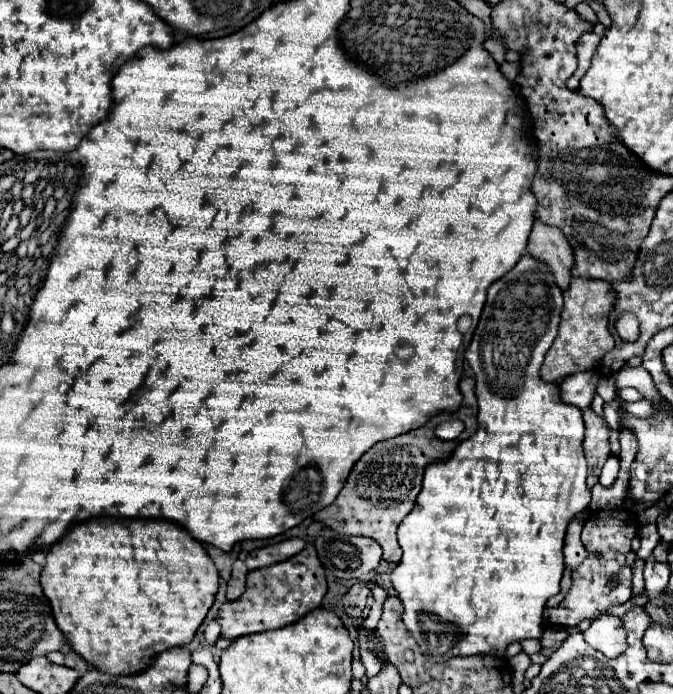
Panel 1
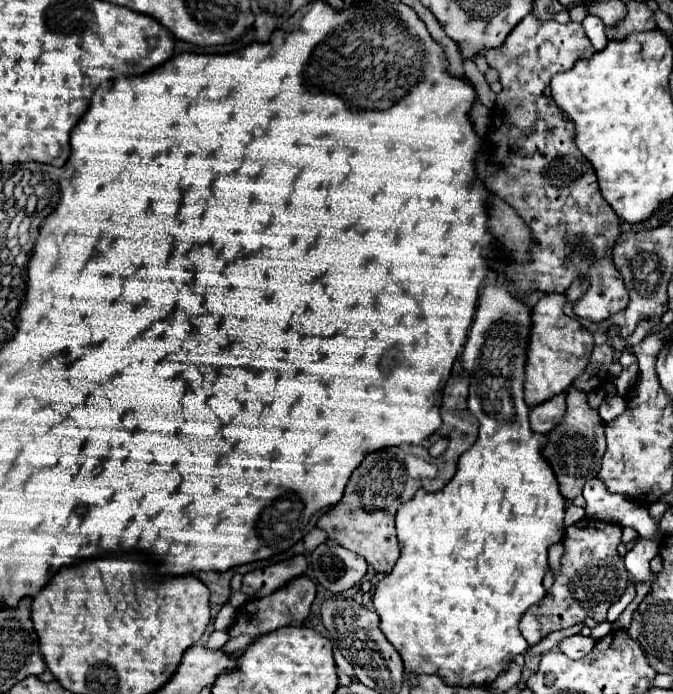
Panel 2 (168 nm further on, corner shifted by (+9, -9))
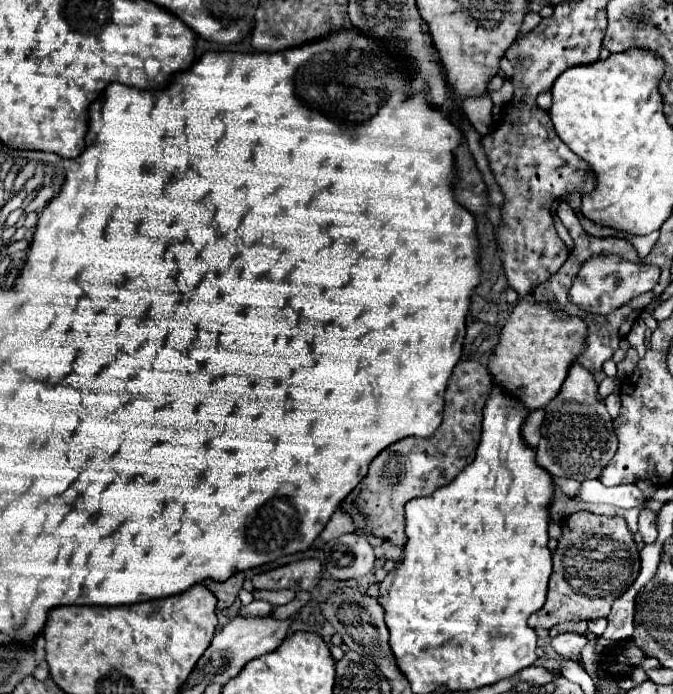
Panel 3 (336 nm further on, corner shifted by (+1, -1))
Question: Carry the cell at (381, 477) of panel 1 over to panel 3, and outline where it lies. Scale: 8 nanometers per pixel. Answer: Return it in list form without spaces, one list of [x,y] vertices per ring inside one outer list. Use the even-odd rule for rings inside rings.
[[[460,361],[446,389],[444,425],[436,431],[436,435],[428,441],[406,437],[374,457],[368,475],[340,505],[340,509],[354,521],[358,533],[390,541],[400,549],[406,545],[404,503],[448,485],[466,465],[472,463],[472,451],[476,451],[482,433],[482,409],[486,395],[490,393],[490,383],[492,377],[488,375],[488,369],[478,361]]]

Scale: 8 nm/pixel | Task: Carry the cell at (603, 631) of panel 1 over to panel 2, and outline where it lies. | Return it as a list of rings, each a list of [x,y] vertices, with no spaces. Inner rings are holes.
[[[574,635],[574,637],[566,637],[558,643],[558,649],[568,655],[570,659],[582,659],[584,655],[588,655],[594,647],[592,637],[582,637],[582,635]]]

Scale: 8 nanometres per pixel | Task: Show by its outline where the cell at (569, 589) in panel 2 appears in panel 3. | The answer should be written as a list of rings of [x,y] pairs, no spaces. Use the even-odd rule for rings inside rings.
[[[588,511],[574,513],[562,521],[562,537],[558,541],[558,549],[554,557],[554,571],[548,583],[548,597],[540,611],[532,613],[528,625],[532,629],[550,629],[564,621],[580,621],[580,619],[598,619],[606,617],[612,609],[612,603],[628,591],[628,587],[636,581],[640,571],[640,553],[632,539],[632,533],[626,527],[622,517],[602,517]]]

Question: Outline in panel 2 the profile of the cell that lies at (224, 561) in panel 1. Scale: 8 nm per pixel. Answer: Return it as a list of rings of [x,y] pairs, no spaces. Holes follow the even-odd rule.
[[[234,571],[226,573],[198,573],[196,577],[210,589],[210,603],[212,605],[224,605],[228,603],[232,589],[230,589],[230,579]]]

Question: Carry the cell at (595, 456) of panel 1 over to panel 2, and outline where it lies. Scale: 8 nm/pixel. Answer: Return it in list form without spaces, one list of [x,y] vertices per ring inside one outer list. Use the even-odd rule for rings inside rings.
[[[570,387],[566,391],[566,413],[564,419],[546,433],[544,443],[544,459],[548,459],[556,481],[560,485],[560,491],[566,499],[574,499],[582,493],[582,487],[586,481],[594,479],[600,471],[600,461],[604,457],[606,439],[604,439],[604,421],[598,415],[596,409],[592,409],[586,401],[586,393],[578,391],[576,387]]]

